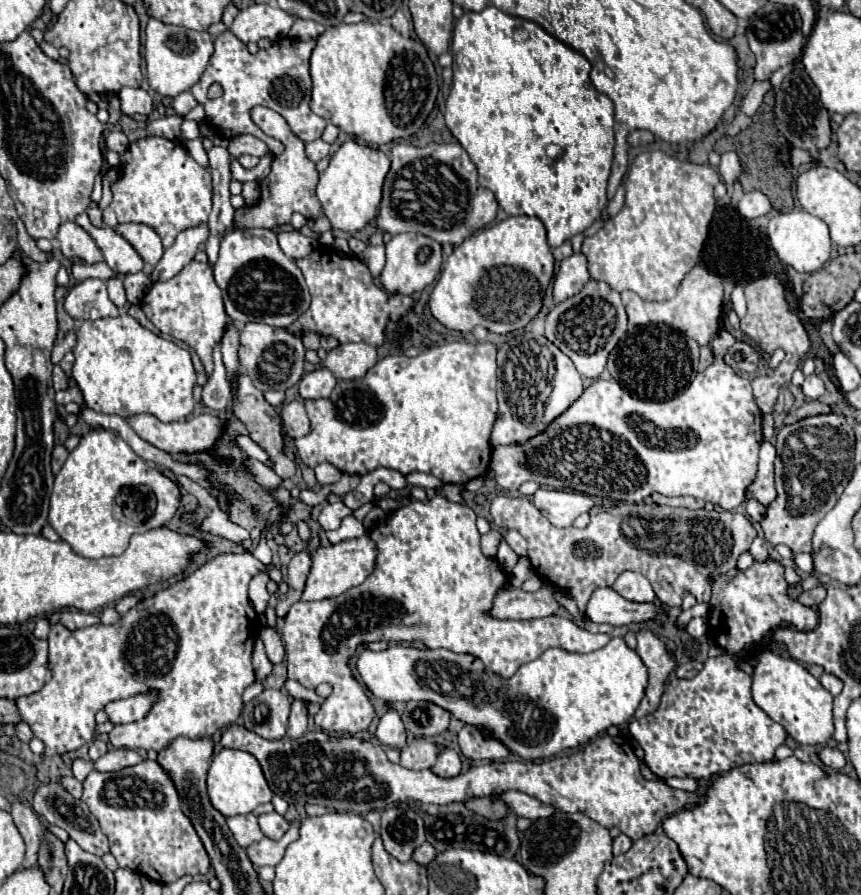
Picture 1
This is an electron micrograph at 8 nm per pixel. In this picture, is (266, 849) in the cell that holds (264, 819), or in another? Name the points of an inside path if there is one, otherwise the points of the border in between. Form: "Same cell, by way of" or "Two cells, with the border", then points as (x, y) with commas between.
Two cells, with the border (264, 837), (270, 838), (271, 840), (280, 840), (285, 835), (285, 832), (287, 832), (287, 830), (289, 829), (290, 822)

